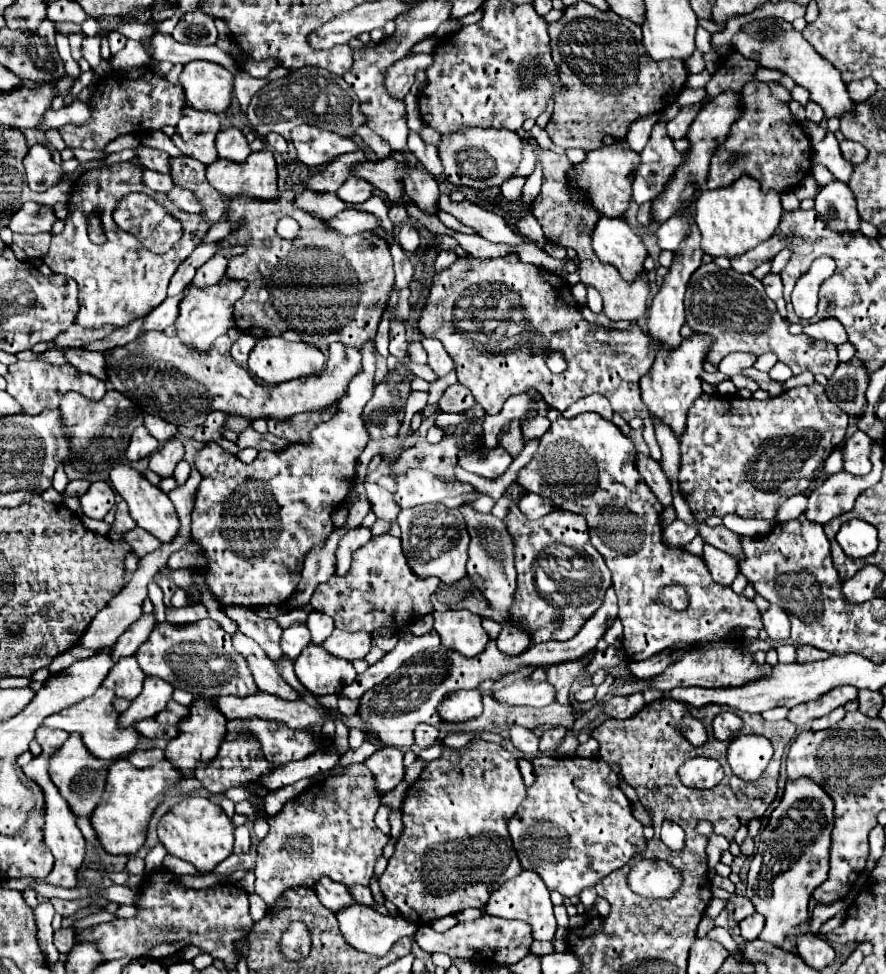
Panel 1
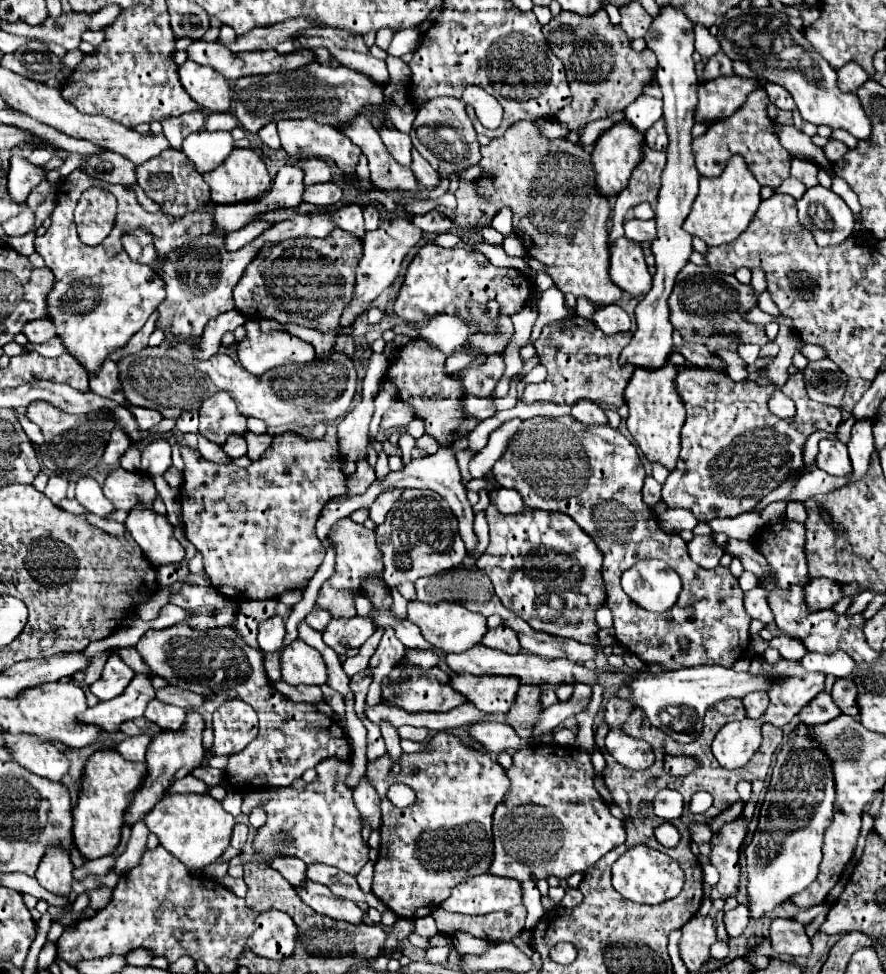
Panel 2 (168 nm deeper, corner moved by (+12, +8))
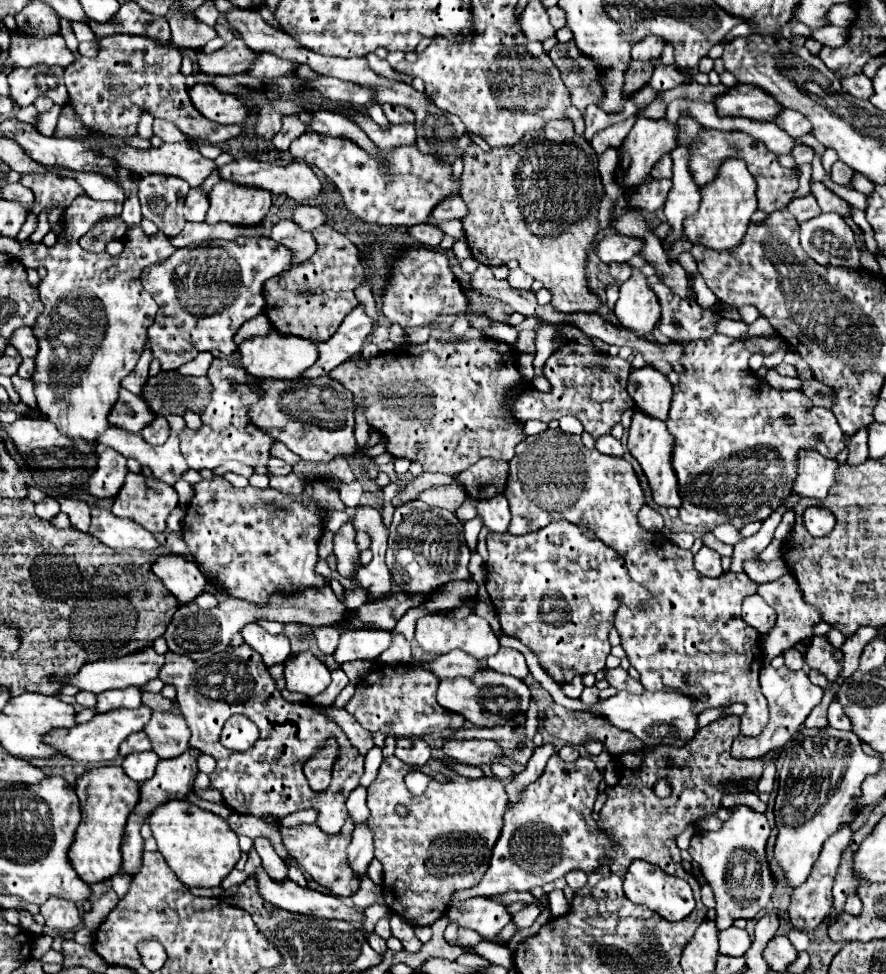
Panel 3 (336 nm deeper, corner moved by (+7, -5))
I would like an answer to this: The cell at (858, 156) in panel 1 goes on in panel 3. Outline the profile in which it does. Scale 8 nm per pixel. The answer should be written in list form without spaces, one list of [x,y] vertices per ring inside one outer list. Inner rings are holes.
[[[838,160],[838,162],[832,166],[830,176],[832,176],[832,180],[834,180],[836,184],[840,184],[840,186],[850,186],[850,180],[852,180],[852,168],[848,168],[844,162]]]

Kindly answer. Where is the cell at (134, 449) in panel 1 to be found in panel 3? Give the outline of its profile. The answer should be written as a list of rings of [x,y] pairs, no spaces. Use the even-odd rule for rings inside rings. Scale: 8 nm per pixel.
[[[106,448],[104,452],[100,452],[96,472],[88,480],[88,492],[96,498],[116,496],[116,492],[124,484],[126,474],[128,474],[126,458],[120,456],[116,450]]]

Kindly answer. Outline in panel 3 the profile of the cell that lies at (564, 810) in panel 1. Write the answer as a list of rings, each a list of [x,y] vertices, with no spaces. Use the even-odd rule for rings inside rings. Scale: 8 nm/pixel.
[[[552,756],[544,774],[520,790],[518,802],[508,804],[504,828],[482,882],[470,890],[456,892],[452,902],[468,896],[500,896],[510,890],[532,890],[546,882],[560,880],[574,870],[586,874],[600,870],[600,858],[616,850],[612,838],[606,832],[600,832],[592,818],[600,780],[602,774],[590,758],[562,762],[558,756]]]

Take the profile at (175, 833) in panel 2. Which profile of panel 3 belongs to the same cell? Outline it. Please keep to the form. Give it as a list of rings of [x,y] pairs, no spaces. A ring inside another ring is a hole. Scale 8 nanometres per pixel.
[[[170,800],[156,808],[148,818],[150,830],[158,844],[158,850],[166,858],[168,866],[186,886],[220,886],[222,878],[236,866],[240,860],[238,836],[230,824],[214,812],[202,810],[186,800]]]

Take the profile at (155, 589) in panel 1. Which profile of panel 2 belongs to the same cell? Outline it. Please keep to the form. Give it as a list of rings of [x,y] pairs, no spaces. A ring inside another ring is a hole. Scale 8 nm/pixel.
[[[125,647],[125,649],[119,649],[119,655],[121,659],[125,659],[125,663],[135,671],[135,673],[141,673],[141,675],[149,675],[151,677],[151,669],[147,665],[143,665],[141,661],[141,655],[133,649],[133,647]]]

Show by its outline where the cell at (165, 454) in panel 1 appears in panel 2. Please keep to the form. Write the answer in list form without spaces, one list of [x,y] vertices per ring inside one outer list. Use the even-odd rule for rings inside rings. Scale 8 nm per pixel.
[[[155,439],[143,449],[141,471],[147,475],[163,475],[171,467],[171,445],[167,439]]]

